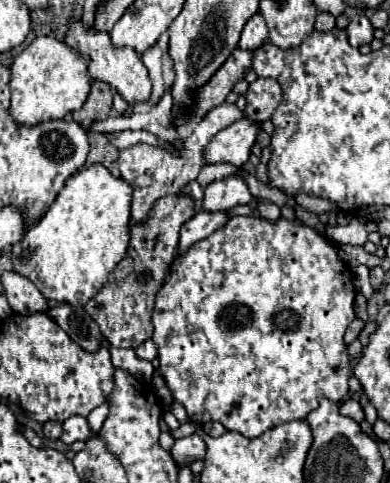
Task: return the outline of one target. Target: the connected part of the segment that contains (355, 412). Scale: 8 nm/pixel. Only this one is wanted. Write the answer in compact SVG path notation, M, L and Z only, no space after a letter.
M347 398L347 400L343 400L343 402L339 404L339 412L341 412L341 414L347 414L347 416L353 418L355 422L361 422L361 420L365 418L361 404L359 404L357 400L351 400L351 398Z

